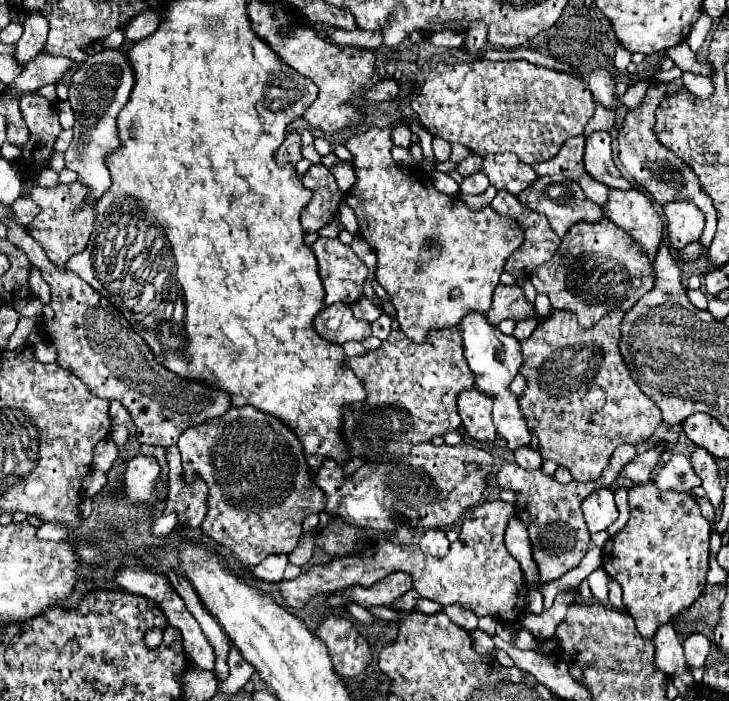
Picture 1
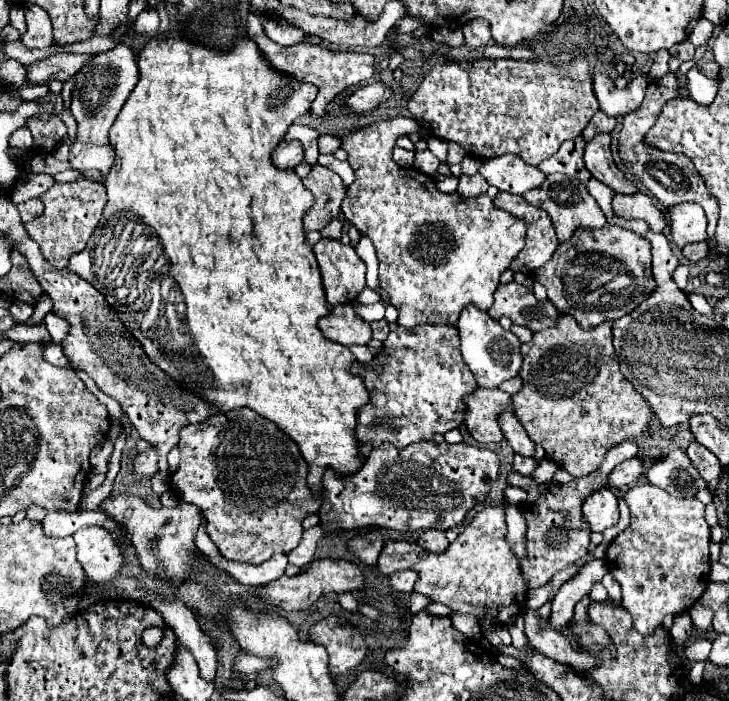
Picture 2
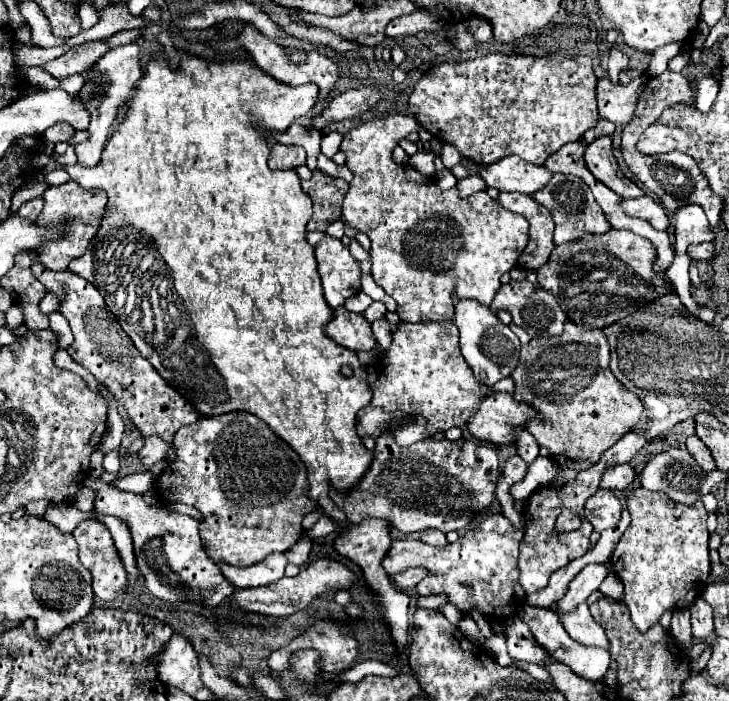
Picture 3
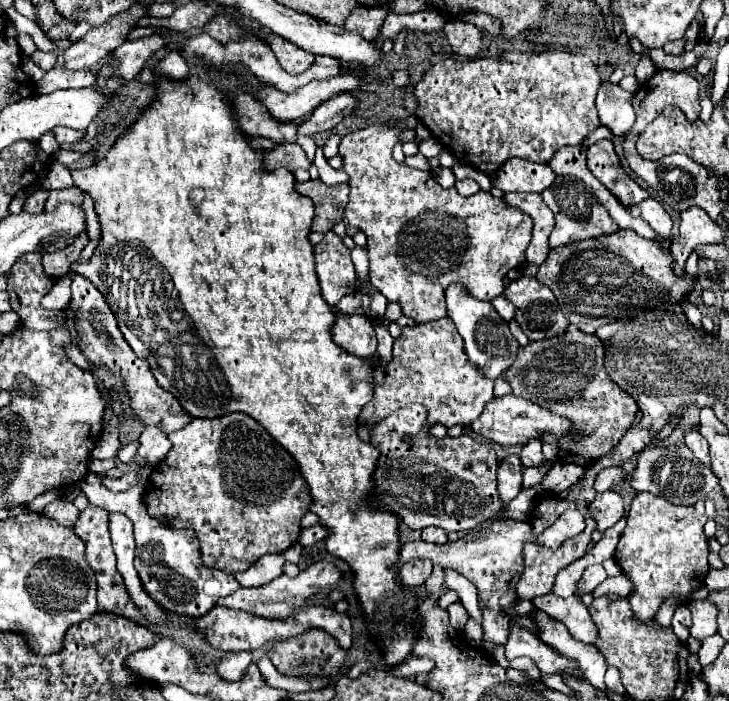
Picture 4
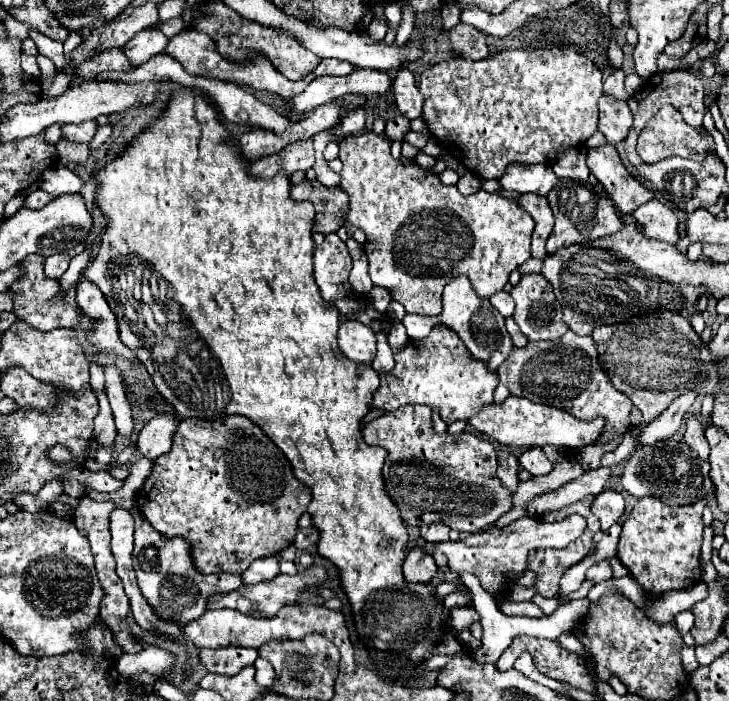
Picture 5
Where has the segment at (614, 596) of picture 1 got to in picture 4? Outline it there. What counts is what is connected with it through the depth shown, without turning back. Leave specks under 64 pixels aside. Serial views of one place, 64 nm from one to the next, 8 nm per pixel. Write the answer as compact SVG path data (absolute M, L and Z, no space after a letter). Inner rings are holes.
M619 575L615 577L609 577L609 581L604 581L599 585L592 596L594 598L609 596L609 597L628 597L632 593L632 583L626 576Z

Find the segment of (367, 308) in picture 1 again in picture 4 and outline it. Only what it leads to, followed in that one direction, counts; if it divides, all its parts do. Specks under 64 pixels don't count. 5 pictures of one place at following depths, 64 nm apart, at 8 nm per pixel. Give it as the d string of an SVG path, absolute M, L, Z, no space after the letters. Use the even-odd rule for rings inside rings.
M376 292L376 294L372 296L372 304L370 304L370 314L368 314L368 318L384 316L384 310L386 310L386 298L384 298L380 292Z

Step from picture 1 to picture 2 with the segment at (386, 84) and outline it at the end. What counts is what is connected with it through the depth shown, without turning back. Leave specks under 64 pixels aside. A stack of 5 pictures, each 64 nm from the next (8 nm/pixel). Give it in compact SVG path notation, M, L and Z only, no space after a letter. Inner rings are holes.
M374 82L374 84L358 88L350 98L346 98L346 102L352 110L366 112L370 108L376 108L380 102L386 102L392 94L394 92L390 86L386 86L384 82Z

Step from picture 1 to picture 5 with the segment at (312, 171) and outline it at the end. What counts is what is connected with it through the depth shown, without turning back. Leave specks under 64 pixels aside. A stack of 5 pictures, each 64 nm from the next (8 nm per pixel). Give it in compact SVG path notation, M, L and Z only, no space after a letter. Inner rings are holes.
M318 180L300 182L290 190L294 200L310 200L316 208L314 232L330 234L344 224L348 214L348 194L342 188L326 188Z

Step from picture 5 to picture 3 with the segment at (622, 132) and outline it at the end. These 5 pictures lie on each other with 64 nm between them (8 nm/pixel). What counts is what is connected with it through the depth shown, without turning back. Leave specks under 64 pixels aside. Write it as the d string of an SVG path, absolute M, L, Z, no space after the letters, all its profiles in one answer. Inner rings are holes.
M646 76L634 78L626 86L614 86L608 78L598 80L598 114L616 126L628 124L640 94L644 92Z

